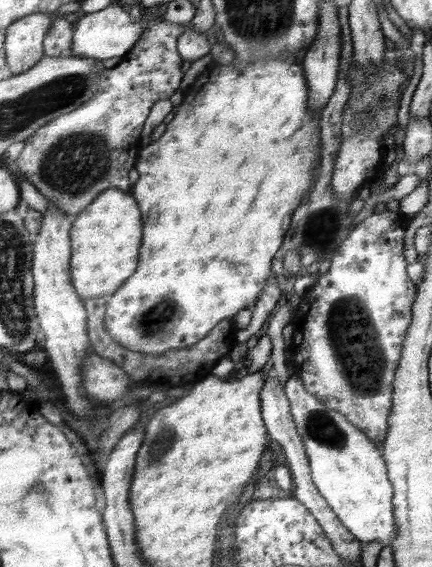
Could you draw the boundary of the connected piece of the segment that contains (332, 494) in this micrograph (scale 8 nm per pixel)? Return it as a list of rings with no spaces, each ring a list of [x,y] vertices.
[[[296,373],[294,378],[291,378],[290,376],[286,382],[284,390],[286,398],[289,400],[292,423],[295,425],[298,436],[302,438],[302,444],[304,444],[304,450],[306,450],[306,456],[308,456],[308,464],[314,486],[322,495],[322,498],[324,498],[324,500],[328,503],[328,506],[330,506],[330,508],[336,513],[340,522],[356,537],[356,539],[361,540],[364,544],[367,542],[380,541],[380,543],[382,543],[382,548],[384,548],[384,550],[389,550],[394,540],[397,540],[398,526],[393,506],[393,484],[390,482],[389,478],[386,478],[386,466],[388,463],[382,460],[382,452],[380,452],[380,450],[372,444],[372,440],[368,437],[368,435],[364,431],[359,430],[353,423],[350,423],[345,415],[340,414],[337,410],[330,409],[330,407],[327,407],[325,403],[317,397],[317,395],[307,391],[304,383],[301,381],[301,378],[296,378]]]

